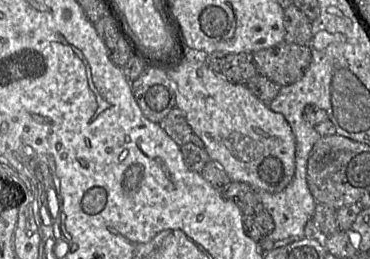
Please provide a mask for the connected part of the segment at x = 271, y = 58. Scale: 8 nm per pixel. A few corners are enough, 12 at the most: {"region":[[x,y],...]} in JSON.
{"region":[[283,42],[252,53],[262,75],[281,87],[311,63],[308,45]]}

